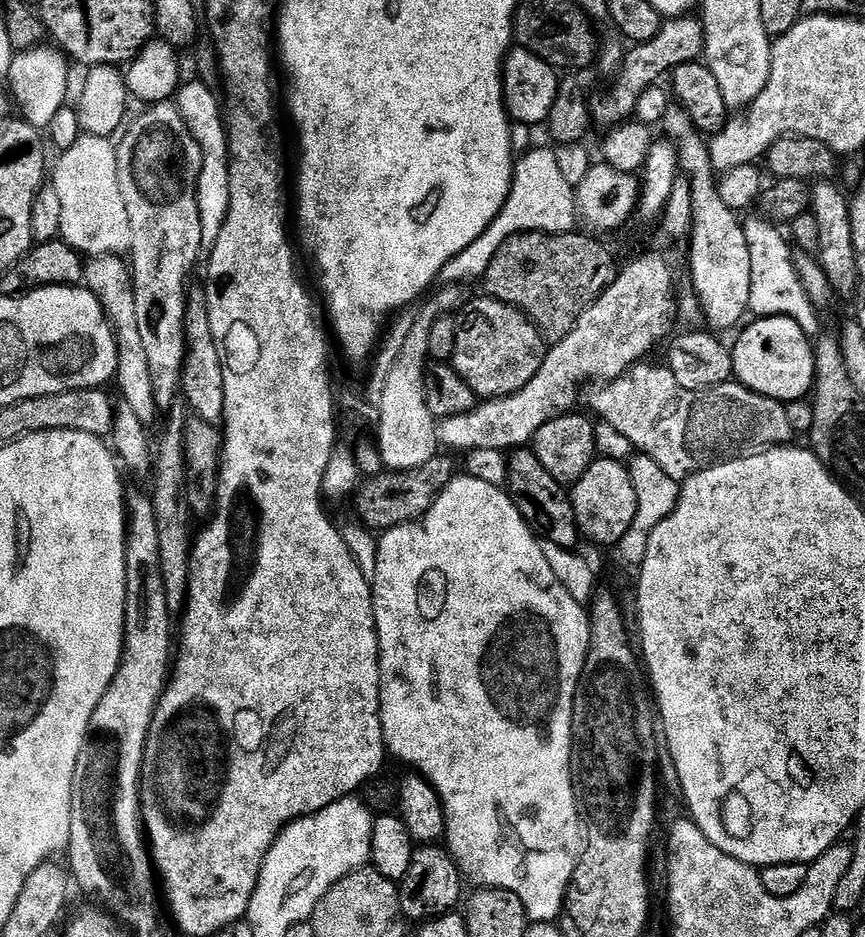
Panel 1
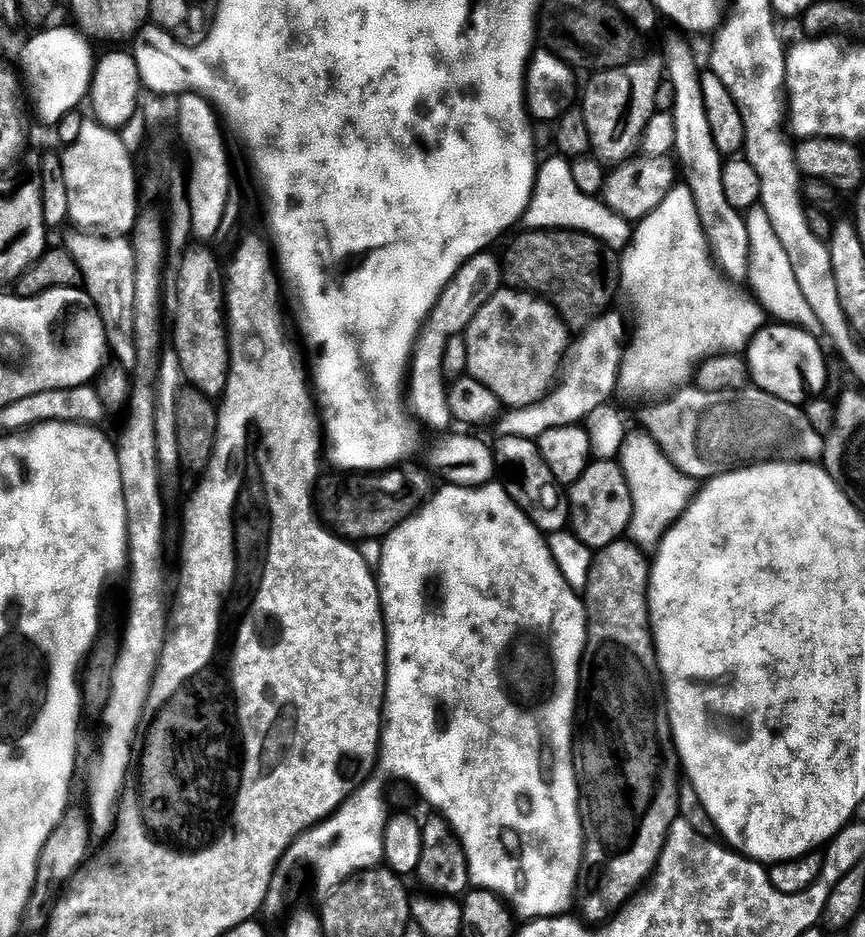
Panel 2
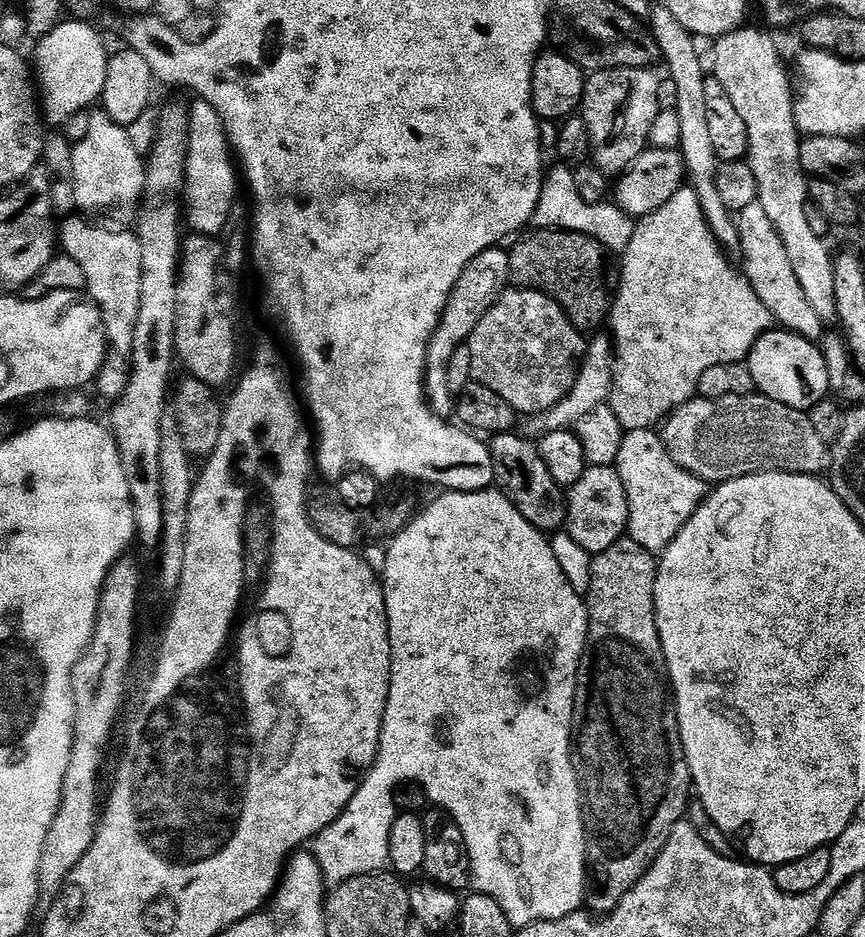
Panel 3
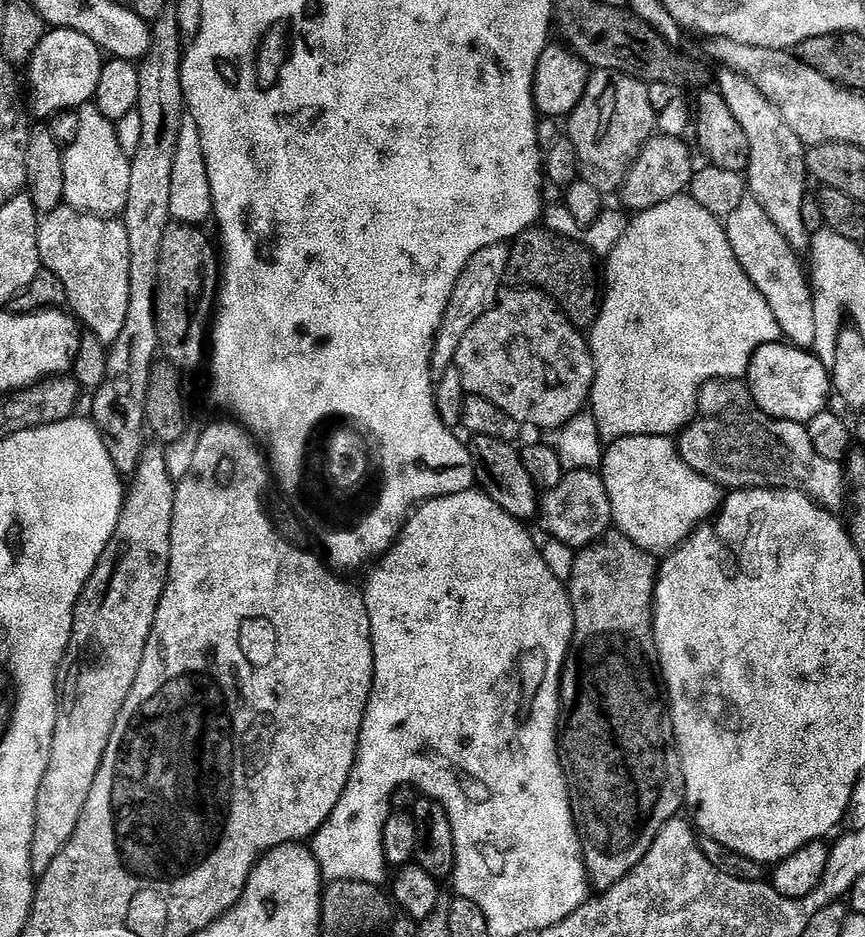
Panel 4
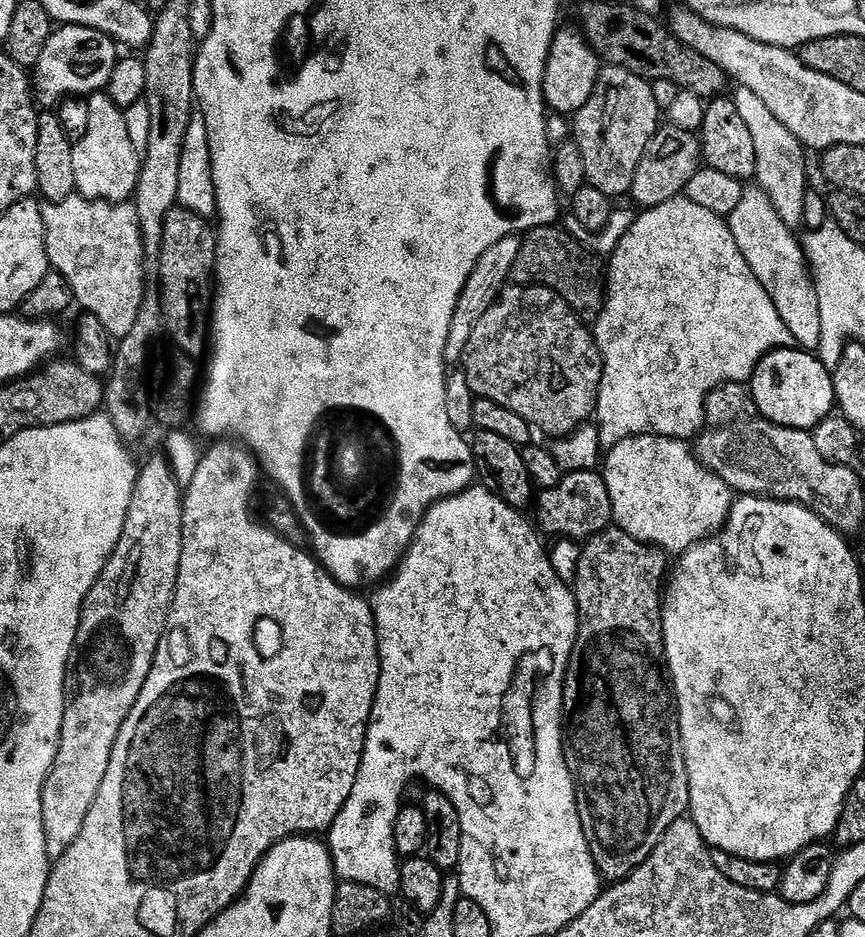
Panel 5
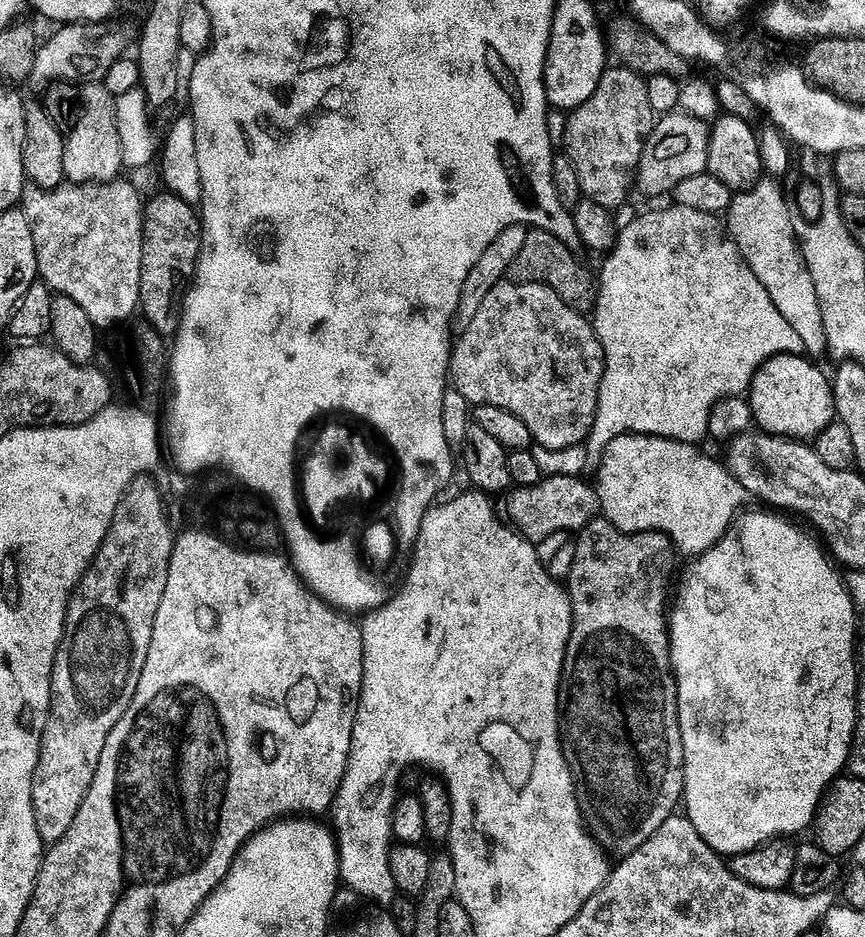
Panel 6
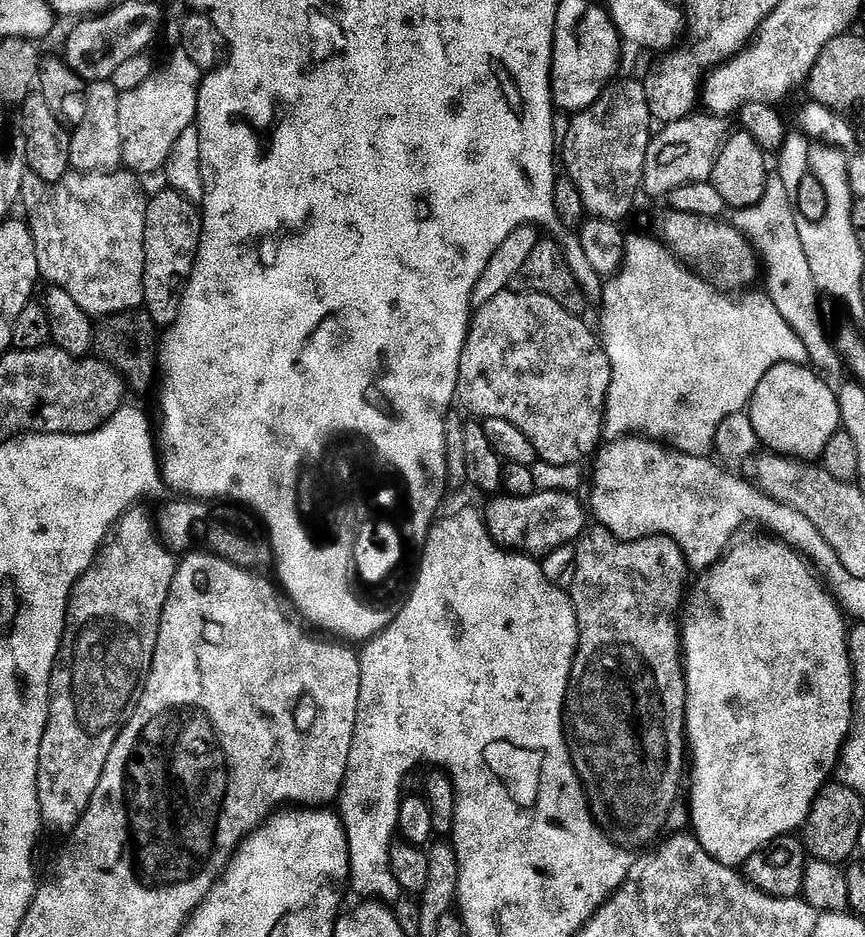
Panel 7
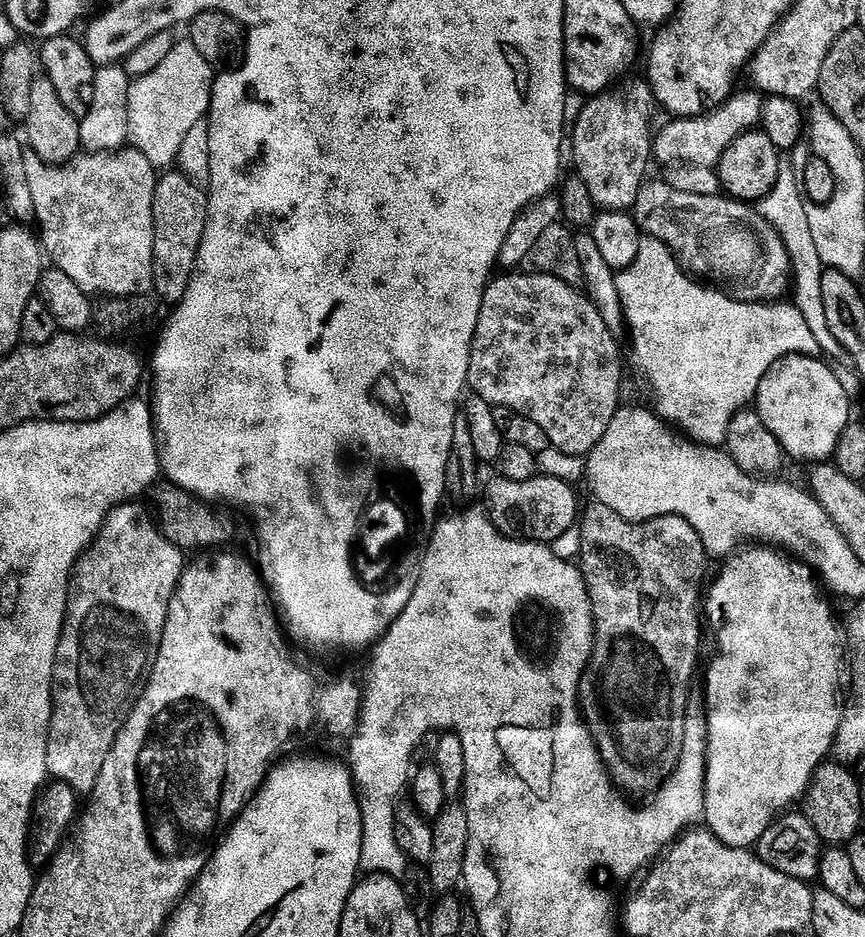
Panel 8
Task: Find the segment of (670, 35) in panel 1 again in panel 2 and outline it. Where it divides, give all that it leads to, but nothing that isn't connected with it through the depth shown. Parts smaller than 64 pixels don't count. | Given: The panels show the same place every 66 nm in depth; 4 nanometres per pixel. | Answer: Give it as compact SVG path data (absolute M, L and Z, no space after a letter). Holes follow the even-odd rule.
M642 56L621 64L619 68L595 73L589 79L592 81L582 88L582 109L590 134L591 151L601 161L609 160L612 166L629 159L635 153L632 151L637 151L647 124L657 113L658 90L666 80L665 57Z

